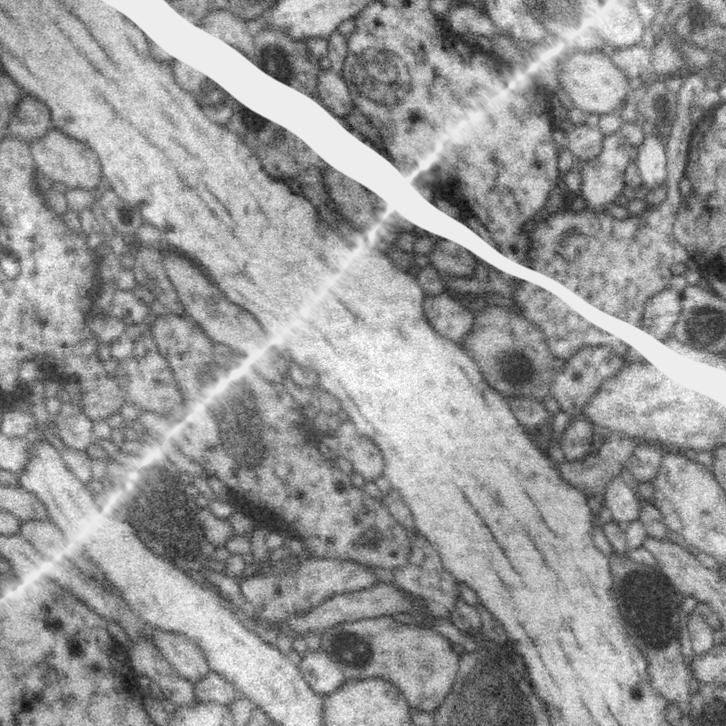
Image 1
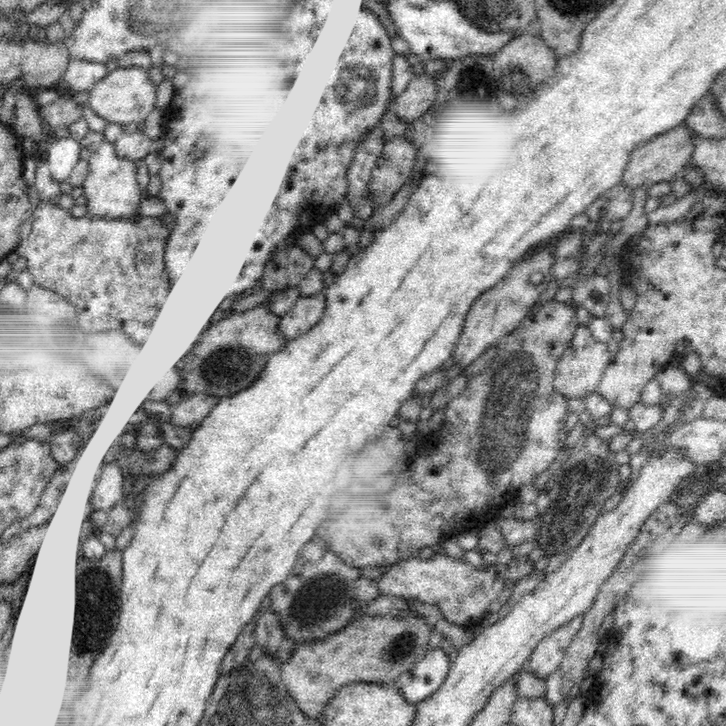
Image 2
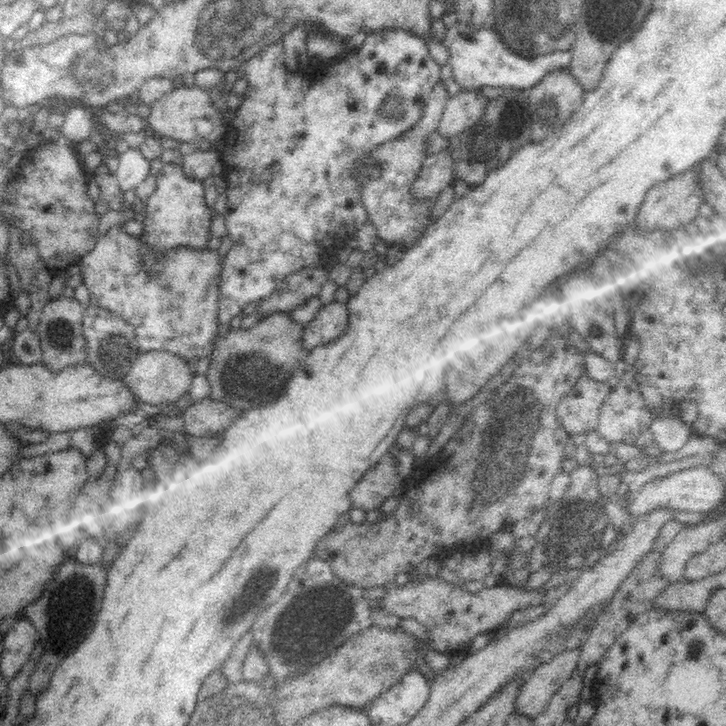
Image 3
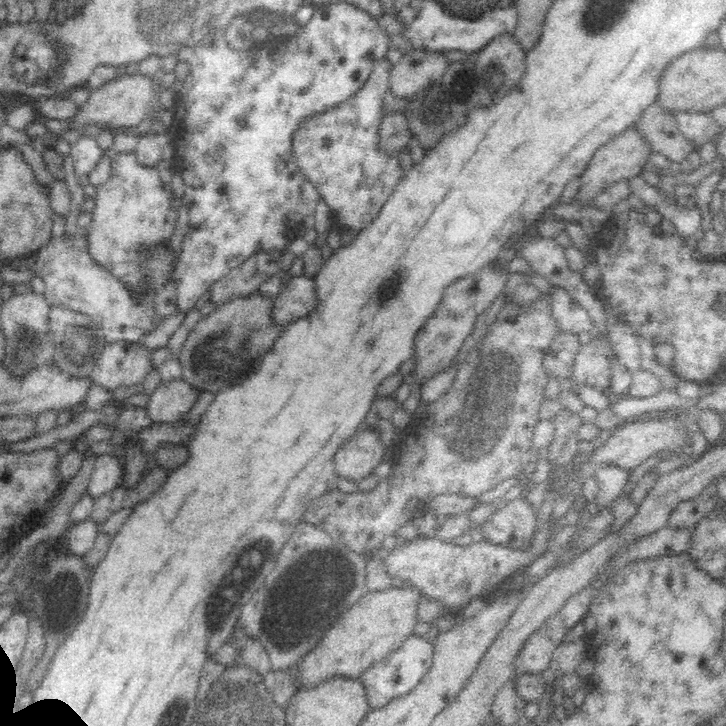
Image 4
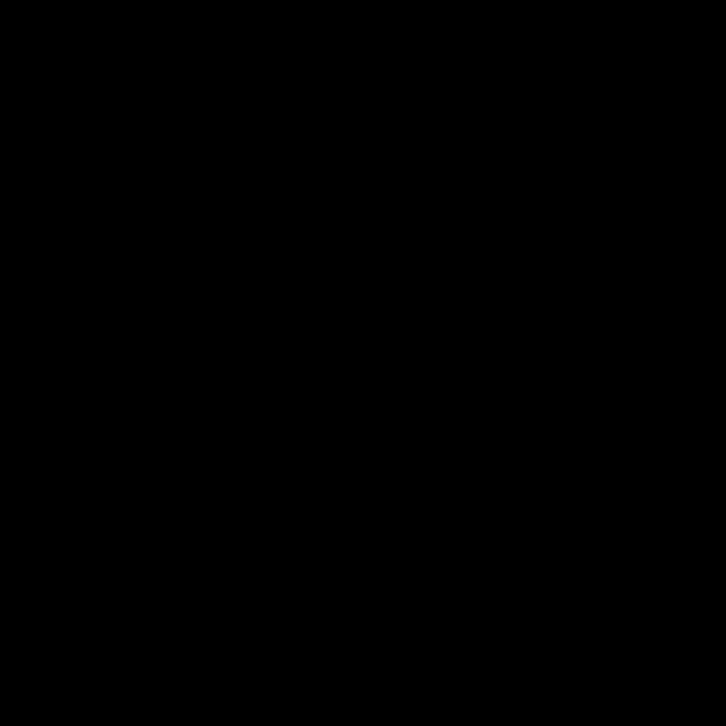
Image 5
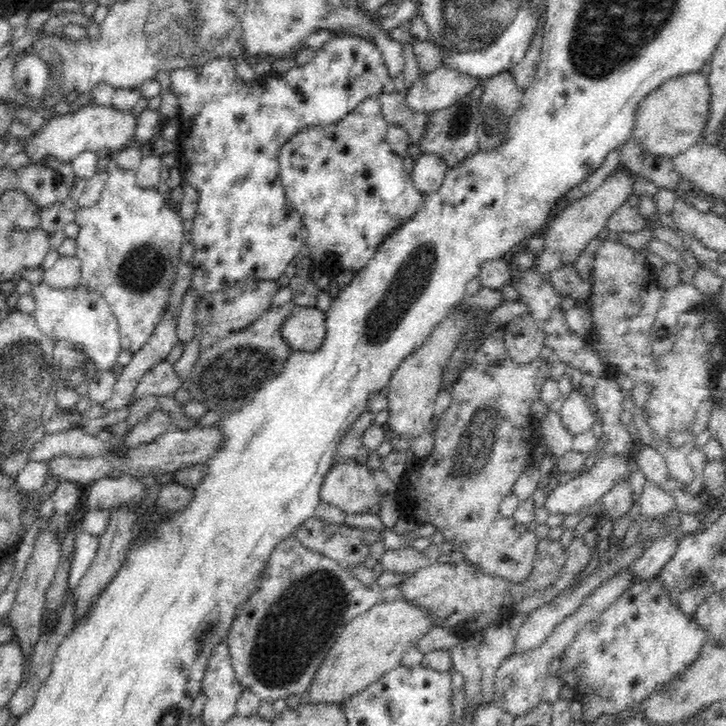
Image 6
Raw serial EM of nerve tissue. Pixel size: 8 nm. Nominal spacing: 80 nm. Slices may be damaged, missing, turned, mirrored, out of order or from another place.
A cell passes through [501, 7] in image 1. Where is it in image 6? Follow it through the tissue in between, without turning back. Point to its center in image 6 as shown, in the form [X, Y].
[231, 132]

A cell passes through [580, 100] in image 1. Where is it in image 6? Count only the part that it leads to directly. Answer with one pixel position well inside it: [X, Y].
[64, 136]

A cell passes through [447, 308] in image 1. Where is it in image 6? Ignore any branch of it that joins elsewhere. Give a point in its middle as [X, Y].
[304, 331]

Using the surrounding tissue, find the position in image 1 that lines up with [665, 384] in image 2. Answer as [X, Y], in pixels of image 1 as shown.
[62, 398]

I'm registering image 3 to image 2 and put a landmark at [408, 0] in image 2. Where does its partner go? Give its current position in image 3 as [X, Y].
[453, 25]

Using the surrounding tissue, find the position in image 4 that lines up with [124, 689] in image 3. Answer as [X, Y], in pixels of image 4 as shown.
[125, 674]

